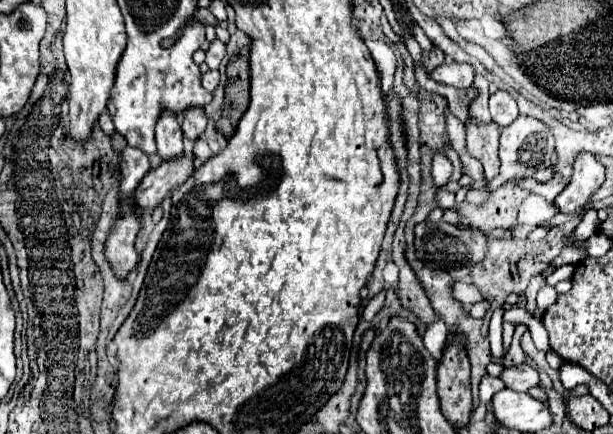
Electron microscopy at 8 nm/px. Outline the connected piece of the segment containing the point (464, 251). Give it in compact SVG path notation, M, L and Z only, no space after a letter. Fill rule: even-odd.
M423 221L415 225L415 253L417 259L429 269L453 271L459 267L473 267L477 261L481 261L481 257L485 257L485 249L485 235L473 227L461 231L453 223L445 221Z

